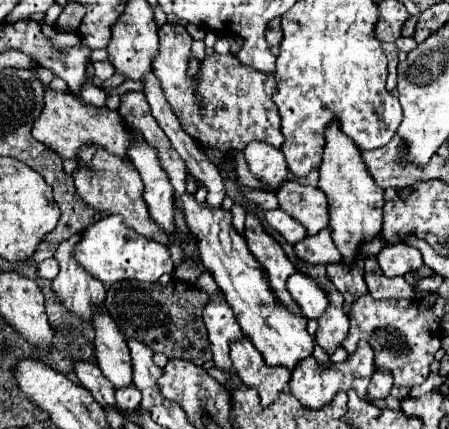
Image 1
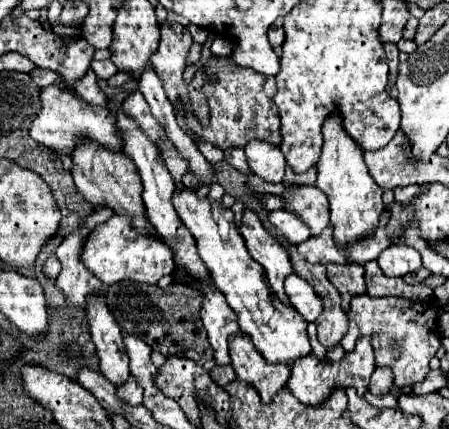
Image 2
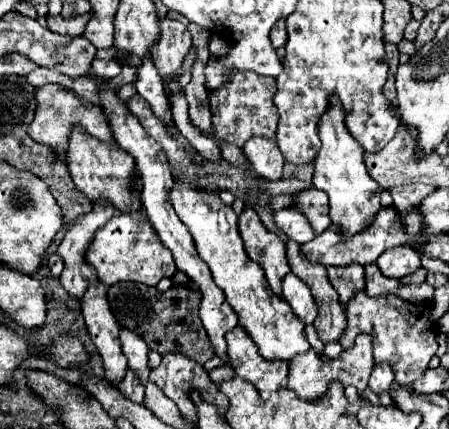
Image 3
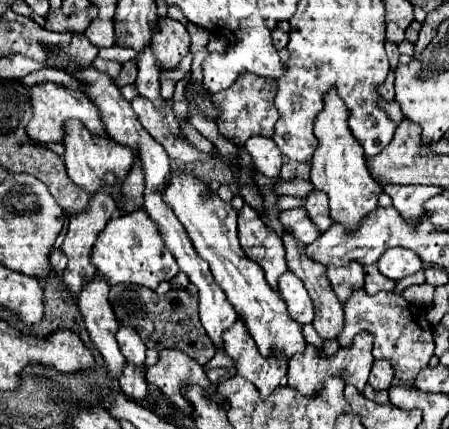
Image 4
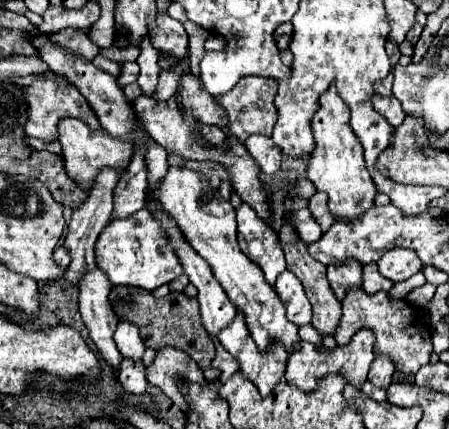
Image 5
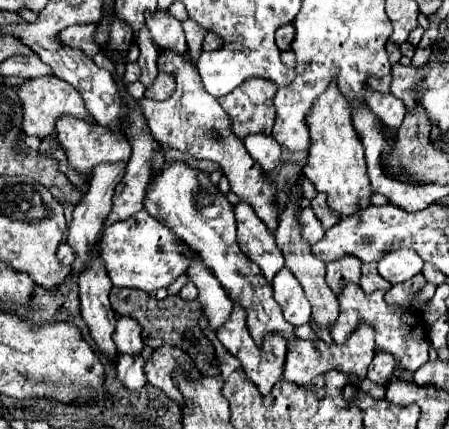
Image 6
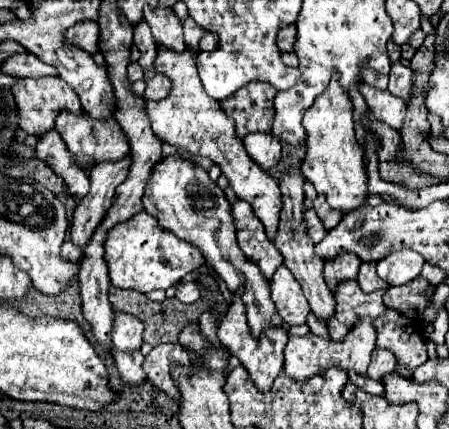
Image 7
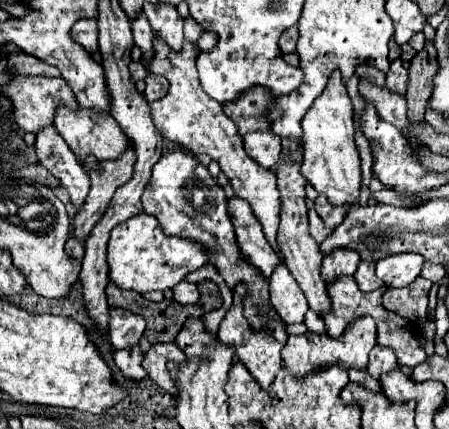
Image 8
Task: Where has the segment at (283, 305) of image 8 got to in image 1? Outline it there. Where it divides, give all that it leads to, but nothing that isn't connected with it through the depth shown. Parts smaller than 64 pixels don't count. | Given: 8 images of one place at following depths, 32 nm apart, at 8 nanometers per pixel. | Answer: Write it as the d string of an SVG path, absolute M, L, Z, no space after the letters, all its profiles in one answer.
M296 272L288 278L288 292L296 298L306 318L320 318L330 302L328 292L324 292L318 280L304 272Z

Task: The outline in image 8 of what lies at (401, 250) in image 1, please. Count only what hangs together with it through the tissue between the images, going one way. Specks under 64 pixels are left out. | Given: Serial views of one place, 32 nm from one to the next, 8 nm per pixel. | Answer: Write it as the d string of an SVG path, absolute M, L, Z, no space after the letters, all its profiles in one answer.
M400 252L376 262L376 276L390 288L408 286L420 276L424 258L414 252Z

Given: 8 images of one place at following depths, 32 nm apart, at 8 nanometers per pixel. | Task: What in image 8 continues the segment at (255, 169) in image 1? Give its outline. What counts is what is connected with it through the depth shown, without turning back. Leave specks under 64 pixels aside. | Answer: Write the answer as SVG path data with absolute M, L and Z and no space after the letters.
M248 132L244 136L244 148L252 160L270 170L280 160L280 138L274 132Z

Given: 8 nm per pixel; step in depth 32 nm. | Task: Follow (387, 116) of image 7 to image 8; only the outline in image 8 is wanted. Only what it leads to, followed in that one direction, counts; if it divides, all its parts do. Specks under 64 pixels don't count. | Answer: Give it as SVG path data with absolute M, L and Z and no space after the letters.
M360 80L360 94L364 96L366 102L374 104L376 114L384 122L396 126L398 130L404 130L408 126L408 120L406 120L406 98L388 92L388 88L372 86L366 80Z

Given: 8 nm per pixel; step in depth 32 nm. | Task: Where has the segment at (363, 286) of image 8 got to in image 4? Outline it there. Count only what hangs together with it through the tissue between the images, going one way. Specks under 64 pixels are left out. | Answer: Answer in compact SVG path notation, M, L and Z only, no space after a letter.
M372 264L368 268L364 268L364 274L366 274L366 284L364 284L364 290L366 294L378 294L378 292L394 292L396 288L396 280L388 280L386 276L380 274L378 266Z

